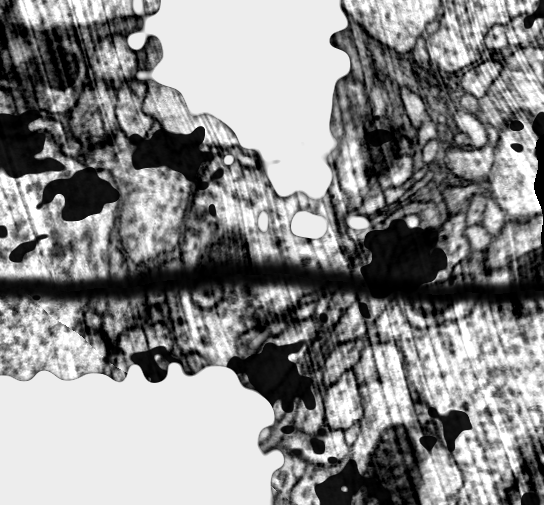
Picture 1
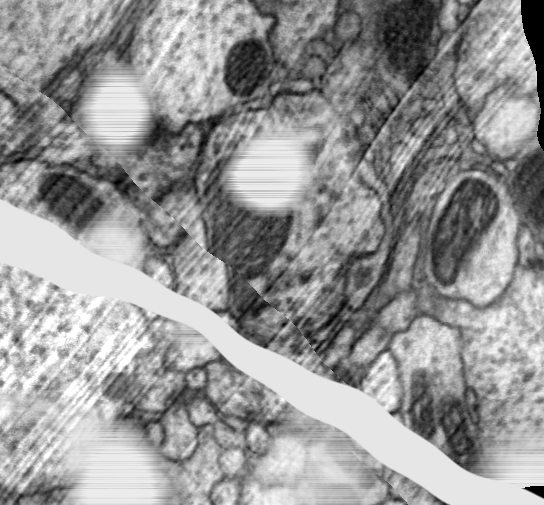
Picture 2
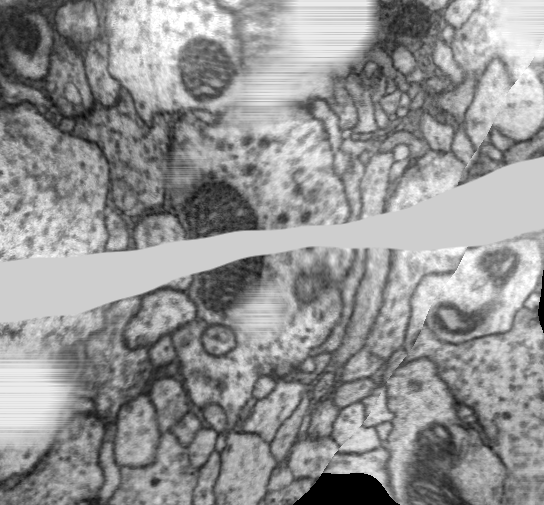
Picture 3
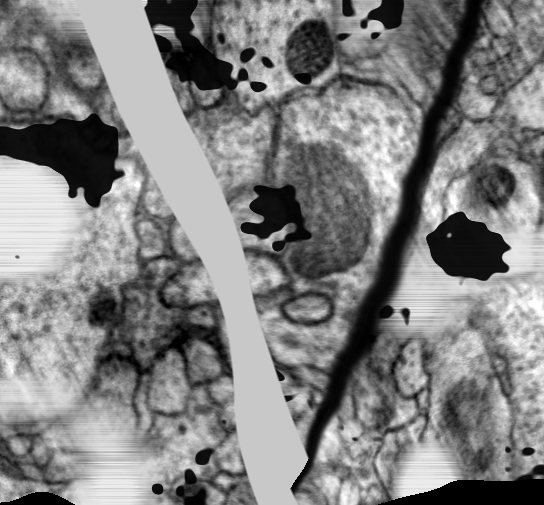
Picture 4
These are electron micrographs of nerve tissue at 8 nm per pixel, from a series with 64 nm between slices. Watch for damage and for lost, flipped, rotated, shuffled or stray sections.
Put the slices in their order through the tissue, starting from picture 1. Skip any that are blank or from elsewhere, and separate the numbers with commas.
1, 3, 4, 2

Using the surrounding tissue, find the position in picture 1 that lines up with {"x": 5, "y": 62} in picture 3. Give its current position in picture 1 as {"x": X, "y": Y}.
{"x": 40, "y": 93}

